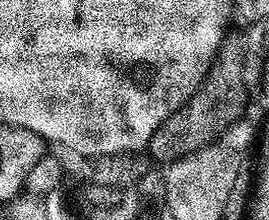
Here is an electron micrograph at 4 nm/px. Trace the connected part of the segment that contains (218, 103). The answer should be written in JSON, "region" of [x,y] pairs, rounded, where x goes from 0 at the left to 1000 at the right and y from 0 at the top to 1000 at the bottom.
{"region":[[[862,195],[840,200],[807,250],[807,273],[777,309],[777,332],[755,359],[755,377],[710,432],[710,450],[651,523],[636,523],[561,614],[550,709],[572,714],[572,736],[599,750],[632,750],[643,732],[680,723],[755,668],[770,668],[807,623],[829,614],[859,573],[900,545],[896,514],[918,482],[911,395],[896,382],[896,264],[900,245]]]}

